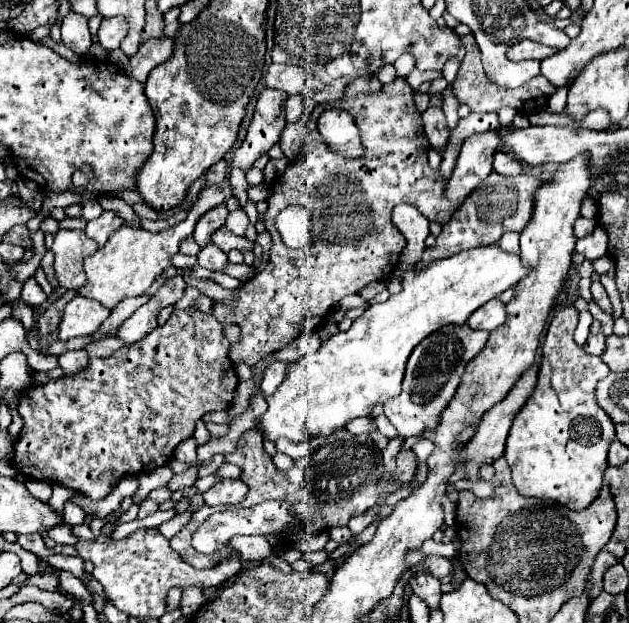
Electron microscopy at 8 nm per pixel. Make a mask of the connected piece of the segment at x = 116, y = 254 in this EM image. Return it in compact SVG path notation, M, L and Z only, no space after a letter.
M205 184L199 190L197 202L195 206L189 210L187 218L163 232L147 232L143 228L133 228L129 224L123 224L111 238L109 242L99 248L95 254L91 254L89 258L85 258L85 274L87 274L87 282L85 286L79 290L81 296L85 298L93 298L97 302L101 302L103 306L107 306L109 310L115 308L115 304L125 298L125 296L141 296L143 292L149 290L149 286L155 282L155 278L167 268L171 266L171 258L179 252L179 242L189 238L193 234L193 228L197 224L197 220L211 208L223 204L225 194L219 186L211 186Z

